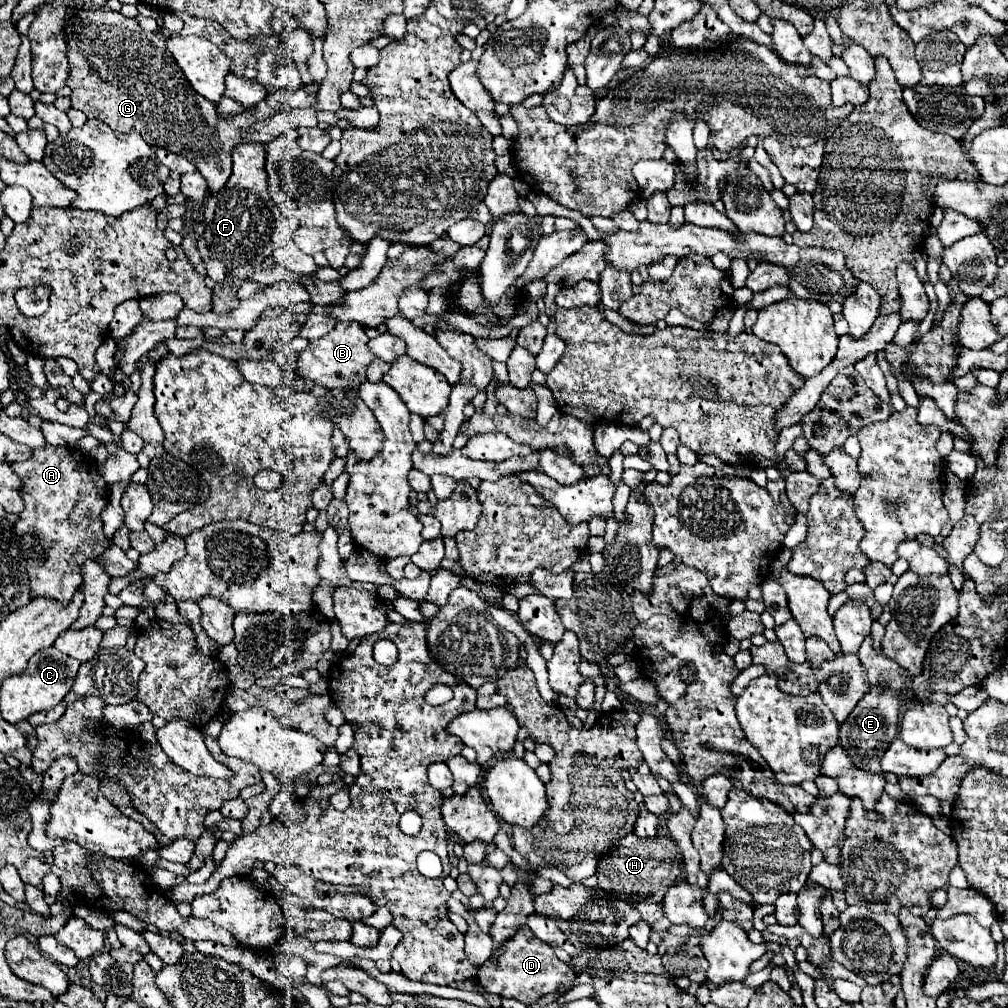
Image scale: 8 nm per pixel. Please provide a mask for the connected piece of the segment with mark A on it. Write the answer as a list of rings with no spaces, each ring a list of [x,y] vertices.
[[[46,443],[44,449],[36,449],[30,461],[10,463],[16,475],[22,479],[20,497],[24,501],[24,511],[18,515],[18,521],[12,525],[12,537],[8,545],[8,553],[28,569],[30,577],[30,597],[52,597],[64,605],[72,601],[72,595],[78,591],[82,577],[80,577],[80,563],[86,559],[98,557],[104,547],[110,545],[102,531],[100,513],[106,507],[108,499],[108,485],[100,477],[96,461],[90,455],[82,455],[78,449],[68,447],[54,447]]]

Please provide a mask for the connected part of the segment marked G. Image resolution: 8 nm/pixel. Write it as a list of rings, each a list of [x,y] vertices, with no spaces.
[[[92,7],[74,11],[68,25],[64,25],[64,33],[70,65],[66,85],[72,89],[72,107],[84,111],[88,119],[100,119],[120,133],[136,131],[150,147],[182,153],[204,175],[210,191],[220,191],[226,185],[232,173],[230,153],[242,143],[242,129],[248,129],[254,121],[284,115],[278,113],[280,105],[288,105],[290,111],[286,113],[292,113],[314,101],[314,95],[308,93],[304,85],[298,91],[268,90],[256,113],[240,113],[228,121],[220,121],[216,105],[190,87],[172,53],[168,53],[162,33],[146,33],[136,19],[128,19],[110,9]]]

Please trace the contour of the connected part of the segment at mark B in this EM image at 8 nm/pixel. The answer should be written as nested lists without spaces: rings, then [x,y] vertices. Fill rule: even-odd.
[[[356,321],[336,323],[336,327],[326,337],[310,341],[308,349],[300,353],[298,375],[328,389],[334,389],[334,387],[358,389],[360,383],[366,379],[366,367],[372,363],[372,359],[374,355],[368,349],[368,337],[362,325],[356,325]]]

